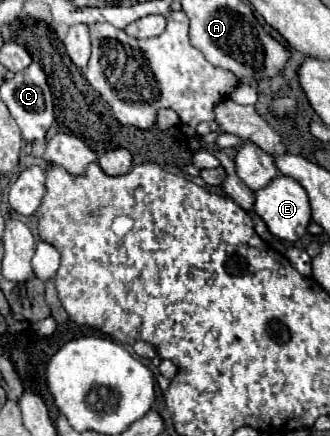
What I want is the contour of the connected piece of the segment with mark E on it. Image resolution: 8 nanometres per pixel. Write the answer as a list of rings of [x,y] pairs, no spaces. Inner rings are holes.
[[[278,174],[272,178],[264,188],[254,190],[254,210],[256,214],[266,222],[268,230],[288,242],[298,242],[310,224],[310,204],[308,204],[308,194],[306,190],[290,176]]]

